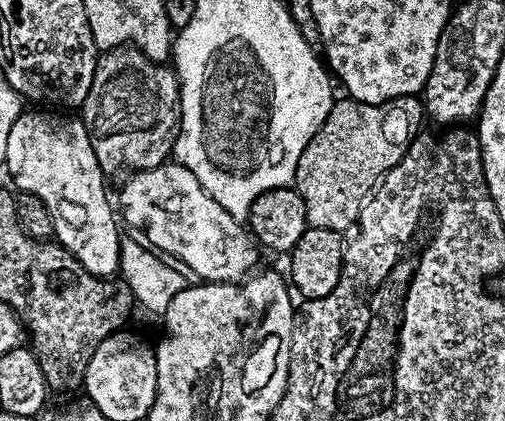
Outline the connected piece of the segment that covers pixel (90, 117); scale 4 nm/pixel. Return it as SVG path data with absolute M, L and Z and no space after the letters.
M115 46L99 55L89 96L81 107L81 117L87 125L97 164L101 164L104 175L111 176L126 166L131 172L157 168L168 161L175 148L175 135L179 133L178 77L170 65L151 61L137 46Z

